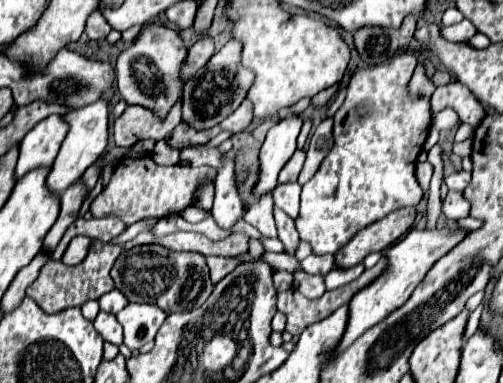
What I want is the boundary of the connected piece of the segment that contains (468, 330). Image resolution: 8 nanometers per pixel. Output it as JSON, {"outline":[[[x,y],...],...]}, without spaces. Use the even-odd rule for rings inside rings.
{"outline":[[[484,301],[469,315],[463,335],[463,347],[465,346],[467,339],[469,339],[469,337],[471,337],[478,330],[479,321],[481,318],[482,311],[484,309],[483,304]]]}

